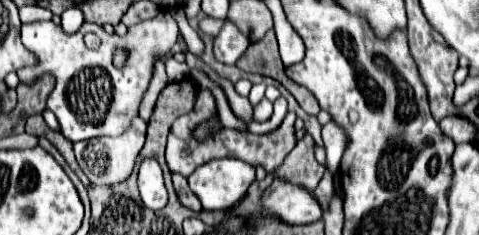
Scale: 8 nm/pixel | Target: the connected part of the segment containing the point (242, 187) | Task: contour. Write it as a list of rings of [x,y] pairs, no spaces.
[[[236,158],[212,160],[188,176],[188,184],[200,198],[204,210],[232,208],[254,180],[254,166]]]

